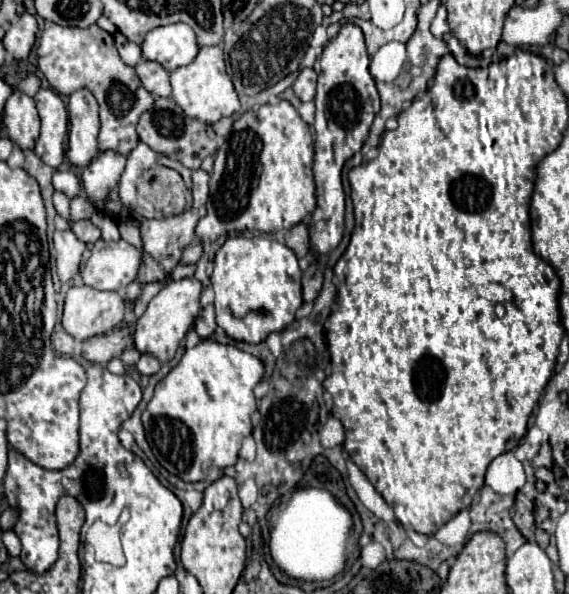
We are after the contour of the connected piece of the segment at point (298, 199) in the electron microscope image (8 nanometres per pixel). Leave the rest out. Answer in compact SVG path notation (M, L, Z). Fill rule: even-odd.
M280 100L278 104L264 104L242 114L242 118L234 122L230 136L216 152L214 170L210 174L210 196L206 204L208 212L198 220L196 226L198 240L210 244L220 234L228 234L234 230L260 230L272 234L274 230L288 230L300 224L304 216L312 214L316 208L312 162L314 142L310 126L300 118L296 108L288 100Z

